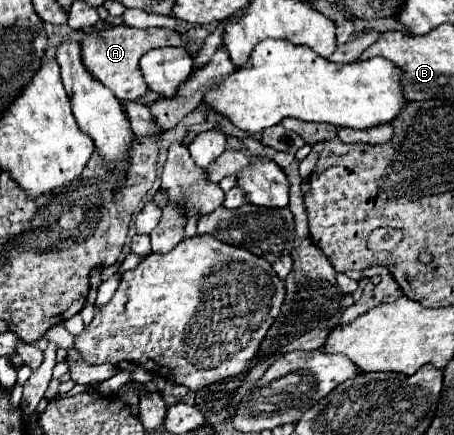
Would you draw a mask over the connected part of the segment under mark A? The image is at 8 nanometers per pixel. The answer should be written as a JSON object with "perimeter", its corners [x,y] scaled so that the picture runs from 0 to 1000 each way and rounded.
{"perimeter":[[[258,57],[236,71],[205,71],[192,76],[178,94],[178,136],[187,159],[222,186],[231,200],[240,200],[262,232],[297,232],[319,218],[324,195],[315,191],[315,172],[306,159],[306,136],[315,122],[363,108],[363,103],[399,103],[412,108],[412,90],[377,67],[302,67],[302,62],[275,62]]]}

